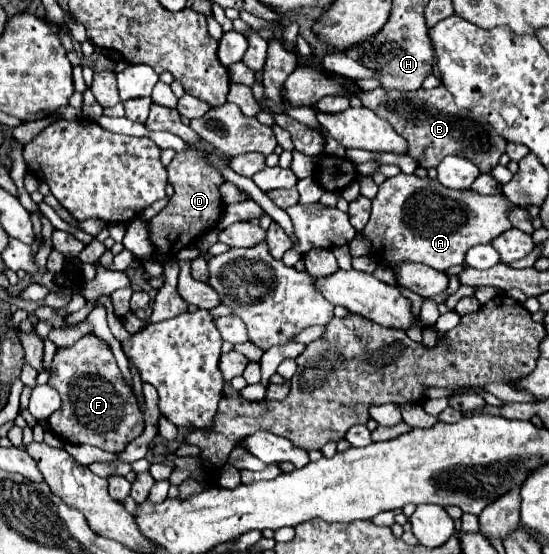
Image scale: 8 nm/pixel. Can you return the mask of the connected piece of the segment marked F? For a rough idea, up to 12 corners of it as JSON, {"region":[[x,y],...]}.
{"region":[[96,335],[58,349],[48,417],[64,443],[120,453],[144,431]]}

